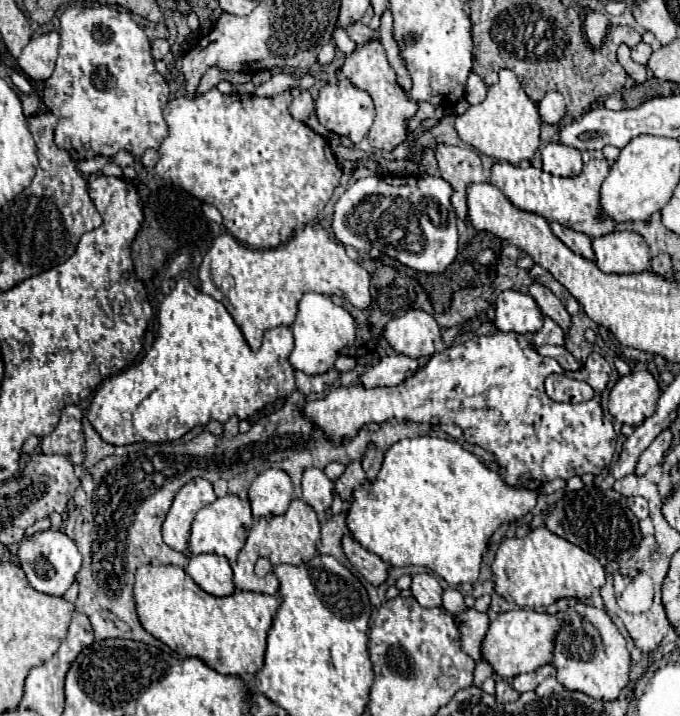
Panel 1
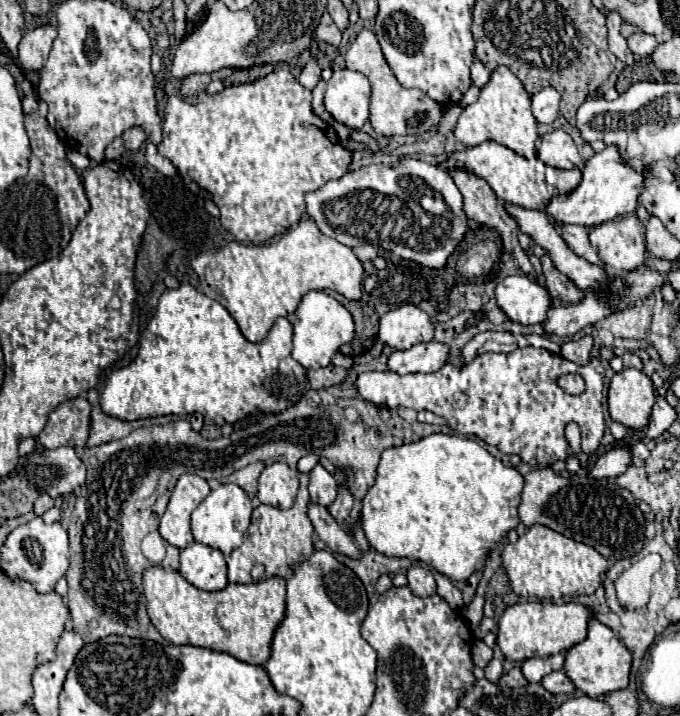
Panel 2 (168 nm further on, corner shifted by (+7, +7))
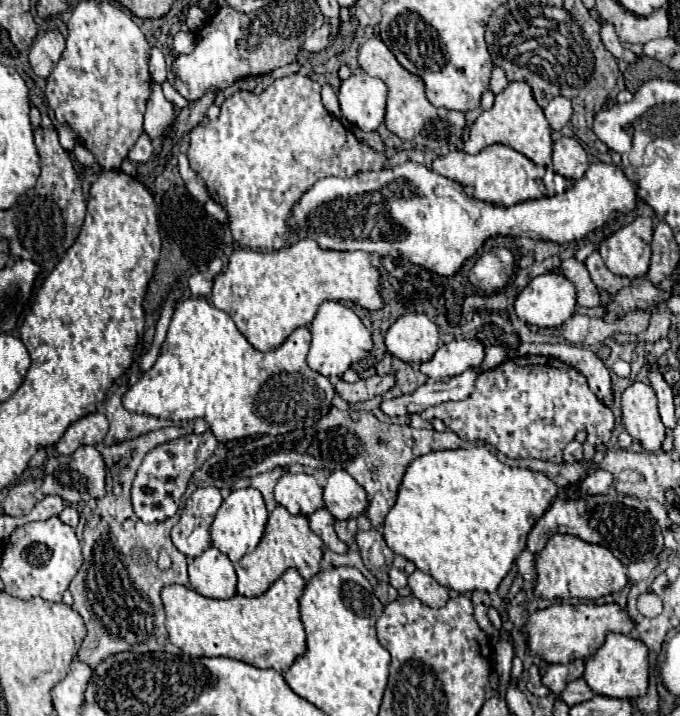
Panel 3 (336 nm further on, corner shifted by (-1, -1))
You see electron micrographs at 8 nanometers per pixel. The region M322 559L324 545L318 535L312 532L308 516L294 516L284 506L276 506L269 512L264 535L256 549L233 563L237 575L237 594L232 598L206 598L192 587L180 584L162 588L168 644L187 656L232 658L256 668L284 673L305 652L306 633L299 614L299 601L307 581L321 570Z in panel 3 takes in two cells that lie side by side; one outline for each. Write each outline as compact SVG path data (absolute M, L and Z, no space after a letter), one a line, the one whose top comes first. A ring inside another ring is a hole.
M278 505L269 512L264 535L256 549L233 563L237 575L237 593L247 597L260 596L289 569L296 569L301 578L310 581L321 570L322 559L324 545L318 535L312 532L308 516L294 516L284 506Z
M289 569L260 596L247 597L235 594L228 599L206 598L192 587L180 584L164 586L161 599L165 611L165 628L168 644L187 656L225 657L241 660L256 668L272 669L284 673L294 660L305 652L306 633L299 614L299 601L307 580L296 569Z

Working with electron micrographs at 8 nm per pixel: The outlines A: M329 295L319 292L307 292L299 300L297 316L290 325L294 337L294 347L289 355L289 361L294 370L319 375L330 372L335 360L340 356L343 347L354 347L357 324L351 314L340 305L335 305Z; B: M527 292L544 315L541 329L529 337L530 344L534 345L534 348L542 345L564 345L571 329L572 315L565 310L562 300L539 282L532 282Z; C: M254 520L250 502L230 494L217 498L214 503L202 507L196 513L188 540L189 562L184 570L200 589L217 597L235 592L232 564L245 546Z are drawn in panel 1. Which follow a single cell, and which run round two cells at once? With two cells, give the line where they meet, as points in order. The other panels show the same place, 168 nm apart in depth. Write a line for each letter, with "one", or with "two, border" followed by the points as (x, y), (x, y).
A: one
B: two, border (544, 316), (548, 316), (566, 335)
C: two, border (188, 555), (190, 553), (212, 552), (222, 555), (231, 564)

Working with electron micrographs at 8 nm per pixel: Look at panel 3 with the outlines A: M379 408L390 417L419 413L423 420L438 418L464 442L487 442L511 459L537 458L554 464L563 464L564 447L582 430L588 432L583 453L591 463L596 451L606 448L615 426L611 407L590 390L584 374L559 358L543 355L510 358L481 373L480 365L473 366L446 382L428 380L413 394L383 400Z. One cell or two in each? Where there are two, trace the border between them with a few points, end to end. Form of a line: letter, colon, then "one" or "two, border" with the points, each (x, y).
A: two, border (479, 372), (469, 395), (461, 400), (442, 401), (419, 413)

